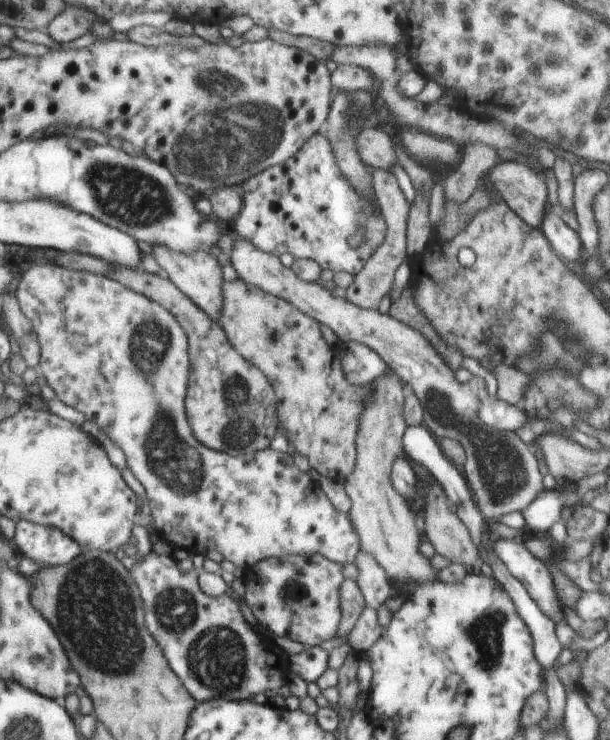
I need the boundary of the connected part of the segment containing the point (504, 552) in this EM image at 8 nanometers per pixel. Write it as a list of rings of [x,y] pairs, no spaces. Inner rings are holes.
[[[497,540],[490,547],[495,556],[505,564],[509,574],[519,581],[529,598],[537,604],[537,608],[554,625],[565,623],[557,602],[560,596],[553,592],[553,584],[549,584],[549,572],[545,568],[545,563],[533,558],[528,549],[513,540]]]

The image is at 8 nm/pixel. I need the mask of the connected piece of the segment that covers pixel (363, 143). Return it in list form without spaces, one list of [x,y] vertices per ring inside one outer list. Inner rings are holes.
[[[373,128],[361,130],[356,135],[354,148],[361,163],[369,168],[389,170],[395,162],[391,140],[381,130],[373,130]]]

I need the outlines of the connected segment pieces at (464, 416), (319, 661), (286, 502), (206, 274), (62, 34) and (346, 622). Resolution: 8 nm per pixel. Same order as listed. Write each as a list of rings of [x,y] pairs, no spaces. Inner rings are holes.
[[[234,235],[233,239],[229,261],[235,269],[238,279],[244,284],[255,286],[265,293],[285,300],[306,316],[313,318],[318,324],[329,327],[340,340],[341,345],[354,341],[373,350],[385,362],[391,372],[395,372],[401,381],[411,388],[423,412],[422,424],[433,434],[433,437],[437,440],[446,437],[460,441],[464,447],[464,452],[467,454],[463,467],[464,479],[470,489],[475,506],[488,525],[501,520],[501,516],[505,516],[505,513],[525,510],[527,505],[531,504],[541,492],[545,492],[545,474],[547,471],[543,468],[539,451],[531,448],[530,443],[521,440],[521,436],[517,436],[517,432],[494,432],[484,426],[481,423],[480,415],[481,396],[477,396],[477,388],[473,388],[473,384],[461,383],[461,380],[457,380],[457,369],[453,369],[448,361],[445,362],[417,330],[394,320],[387,314],[379,314],[377,309],[361,309],[350,304],[345,298],[332,296],[321,282],[309,283],[300,280],[289,267],[280,264],[279,258],[257,249],[251,241],[239,239]]]
[[[318,645],[316,647],[307,647],[299,654],[289,657],[290,672],[305,683],[317,681],[317,678],[328,669],[328,654]]]
[[[35,264],[31,266],[22,276],[22,280],[16,290],[16,296],[20,301],[21,309],[30,319],[42,347],[42,358],[38,368],[39,374],[43,375],[47,380],[56,397],[68,406],[80,411],[87,418],[87,421],[95,422],[115,445],[124,452],[127,468],[146,490],[146,497],[152,510],[153,528],[162,539],[188,552],[194,551],[193,547],[196,543],[208,545],[209,549],[218,551],[224,560],[233,563],[235,567],[241,568],[255,566],[263,558],[316,554],[322,555],[326,560],[333,563],[354,564],[353,560],[362,552],[360,534],[357,533],[351,518],[345,512],[336,512],[331,507],[329,500],[321,491],[318,481],[308,478],[308,474],[300,472],[295,467],[294,456],[290,456],[286,452],[273,451],[268,447],[251,455],[233,457],[229,456],[228,453],[205,447],[197,440],[192,424],[189,422],[189,412],[186,410],[192,375],[190,343],[186,331],[172,313],[157,302],[150,300],[147,296],[126,288],[123,284],[107,275],[72,270],[57,264]]]
[[[153,246],[152,256],[156,260],[168,278],[184,294],[187,294],[197,306],[199,306],[214,321],[219,321],[223,308],[223,296],[221,285],[221,266],[217,258],[213,258],[205,251],[198,251],[192,254],[172,250],[167,246]]]
[[[84,7],[68,8],[48,25],[47,34],[57,43],[71,42],[93,32],[96,14]]]
[[[354,580],[340,585],[341,623],[337,638],[346,636],[364,609],[364,599]]]

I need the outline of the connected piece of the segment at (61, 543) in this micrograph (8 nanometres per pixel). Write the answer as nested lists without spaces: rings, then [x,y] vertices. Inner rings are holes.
[[[21,520],[16,524],[14,541],[22,556],[44,567],[73,563],[85,552],[79,543],[59,528],[29,520]]]

